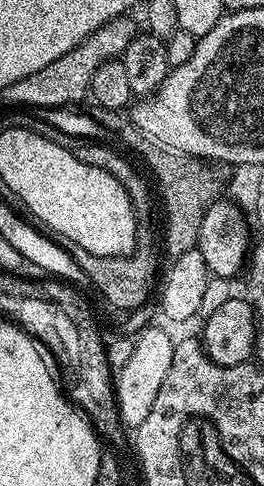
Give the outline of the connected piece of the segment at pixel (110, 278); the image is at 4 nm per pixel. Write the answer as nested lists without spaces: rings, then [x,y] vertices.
[[[88,143],[87,145],[73,150],[74,155],[83,163],[87,163],[91,167],[99,167],[103,171],[107,171],[111,175],[115,175],[119,179],[122,187],[129,192],[129,197],[133,200],[133,212],[137,214],[137,245],[133,248],[133,252],[128,257],[100,257],[99,255],[91,255],[91,251],[83,251],[83,247],[78,245],[66,244],[64,246],[67,255],[75,259],[75,263],[83,269],[83,274],[89,280],[92,288],[97,288],[111,304],[117,309],[125,309],[124,311],[132,311],[140,309],[142,305],[150,300],[149,292],[154,292],[155,282],[159,277],[159,269],[157,273],[157,249],[153,246],[153,201],[149,198],[149,189],[145,186],[145,181],[139,174],[133,170],[133,165],[125,157],[120,157],[113,149],[104,149],[103,146],[97,145],[101,143]]]

